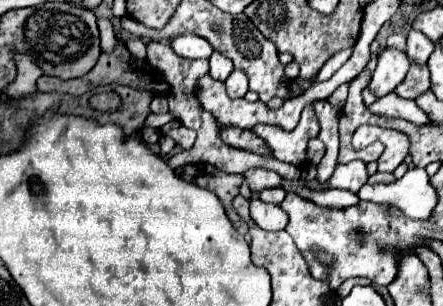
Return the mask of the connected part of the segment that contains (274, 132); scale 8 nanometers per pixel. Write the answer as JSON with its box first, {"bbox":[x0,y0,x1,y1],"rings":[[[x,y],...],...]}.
{"bbox":[252,104,320,166],"rings":[[[310,104],[302,110],[302,118],[298,126],[290,132],[278,128],[278,126],[268,126],[268,124],[256,124],[252,128],[260,138],[266,140],[266,144],[274,150],[274,158],[282,162],[290,162],[294,166],[304,166],[306,162],[306,144],[310,138],[314,138],[320,130],[318,120]]]}

